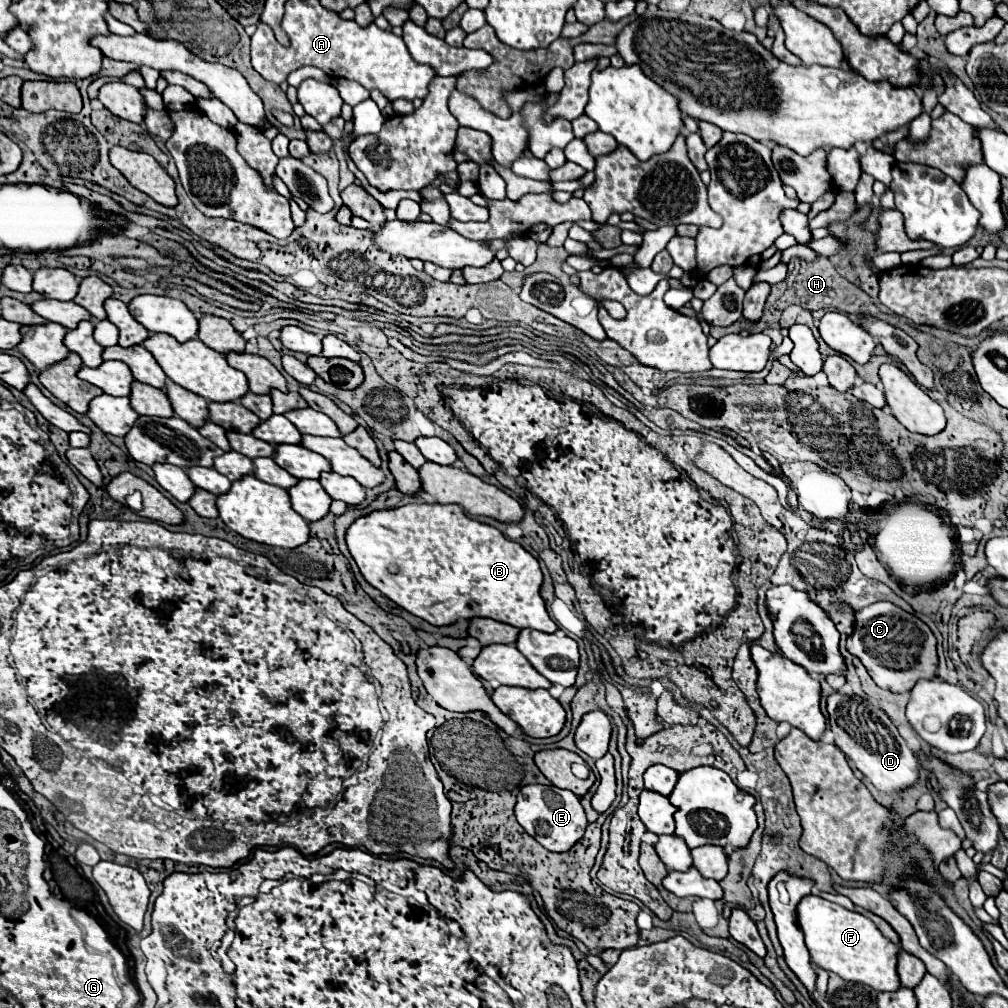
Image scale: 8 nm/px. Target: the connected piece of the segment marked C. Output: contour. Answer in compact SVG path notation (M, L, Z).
M880 601L856 611L854 631L846 639L846 649L862 661L878 687L892 693L910 691L918 679L934 679L938 669L936 637L930 627L914 613L908 613L888 601Z

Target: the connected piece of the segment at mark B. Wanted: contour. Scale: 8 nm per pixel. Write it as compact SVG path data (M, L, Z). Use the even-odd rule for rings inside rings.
M412 503L400 509L374 511L368 517L356 519L348 527L346 543L360 573L372 587L404 611L424 619L430 625L442 627L460 619L488 617L516 629L536 629L542 633L554 633L558 629L558 625L548 617L544 599L540 597L544 577L536 557L524 551L518 543L506 539L496 527L466 517L458 505ZM390 563L398 565L396 575L388 571Z

